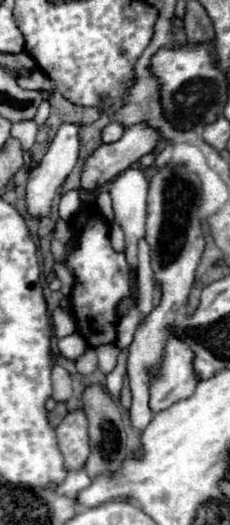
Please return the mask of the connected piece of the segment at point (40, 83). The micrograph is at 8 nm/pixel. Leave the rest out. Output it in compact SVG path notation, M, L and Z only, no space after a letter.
M34 70L31 72L28 78L17 78L18 84L27 90L45 90L49 94L52 93L52 81L51 79L40 70Z

